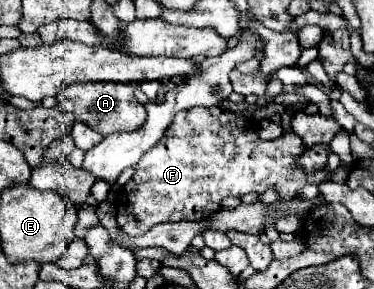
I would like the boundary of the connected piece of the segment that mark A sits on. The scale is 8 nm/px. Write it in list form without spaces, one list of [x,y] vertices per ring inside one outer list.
[[[125,83],[73,85],[73,87],[65,87],[65,91],[61,91],[59,105],[63,111],[71,113],[77,121],[83,121],[85,125],[89,123],[89,127],[93,131],[107,137],[117,131],[137,131],[145,123],[145,119],[147,119],[145,105],[137,101],[133,91],[135,91],[133,85],[125,85]]]

